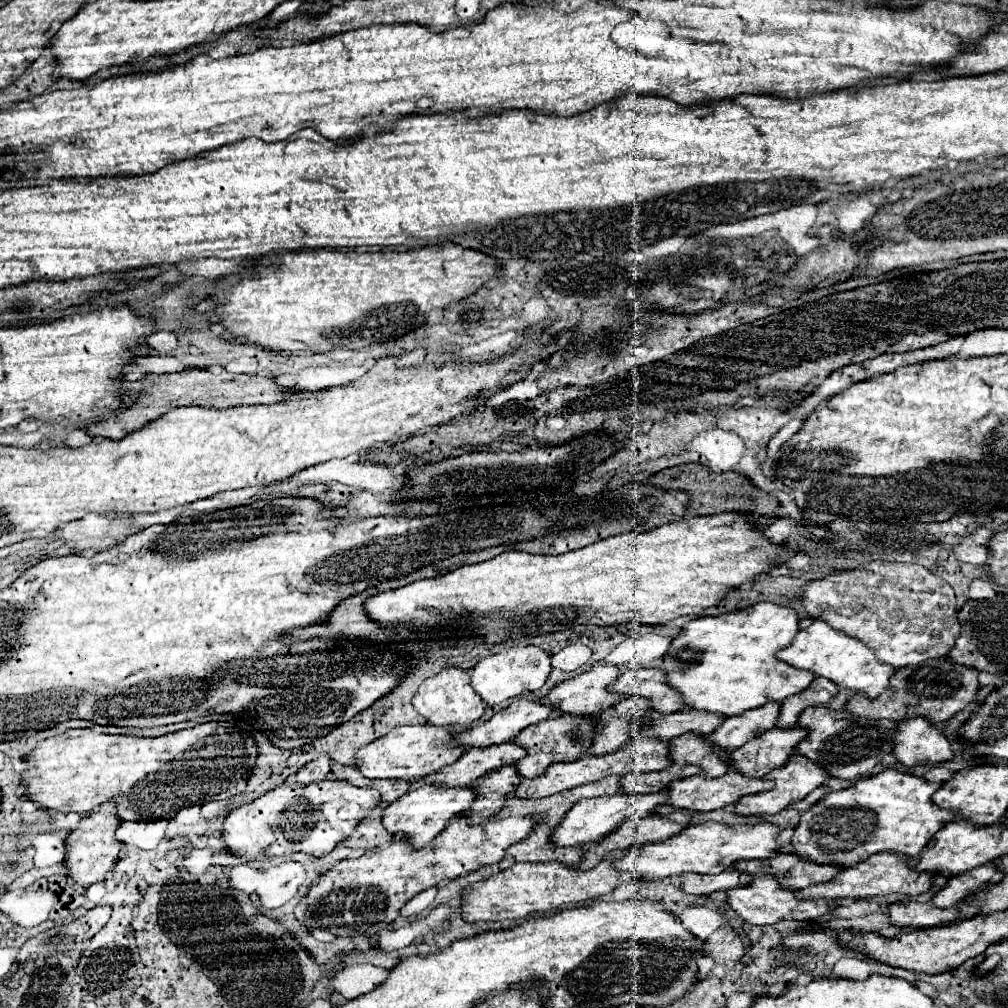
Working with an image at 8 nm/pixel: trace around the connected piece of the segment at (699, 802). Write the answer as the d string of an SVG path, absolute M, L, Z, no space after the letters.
M726 772L724 776L718 776L718 778L706 778L704 774L698 774L698 776L684 778L684 780L674 780L666 788L666 792L668 792L668 804L670 806L692 810L692 812L720 810L720 808L726 808L726 806L738 802L746 794L760 794L760 792L766 792L766 790L772 790L772 782L768 782L764 778L740 776L738 772Z

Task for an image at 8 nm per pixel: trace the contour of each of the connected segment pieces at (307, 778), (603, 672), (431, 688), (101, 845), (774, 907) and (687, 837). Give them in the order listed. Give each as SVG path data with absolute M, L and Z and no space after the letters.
M324 754L312 762L308 762L306 766L302 766L296 774L294 774L294 780L298 784L312 784L312 782L322 782L330 772L330 758Z
M598 662L588 672L554 686L540 702L556 706L560 714L594 716L616 704L616 700L622 700L622 696L612 696L606 690L616 680L616 674L620 674L616 666Z
M446 668L434 678L424 680L412 704L432 726L470 726L482 718L486 708L482 698L470 686L470 670L462 668Z
M102 804L100 808L96 808L90 816L82 818L78 822L78 826L70 832L70 836L66 838L66 858L64 864L70 870L70 878L78 884L78 886L90 886L96 882L102 882L106 878L106 874L114 868L120 850L122 850L122 842L118 842L114 838L114 832L118 828L120 820L116 818L116 806L114 804Z
M758 874L752 878L748 886L732 888L726 890L726 902L728 906L748 924L754 926L764 926L764 924L774 924L780 920L800 920L800 922L810 922L816 920L818 916L830 912L830 902L828 900L798 900L792 890L780 888L780 884L768 876L768 874Z
M704 822L698 826L686 826L680 834L664 842L630 848L628 854L622 860L614 860L612 866L618 872L628 872L634 880L658 880L682 872L718 874L730 868L730 864L734 864L736 860L756 860L756 858L760 860L778 854L776 836L778 828L770 822L760 822L756 826L738 826L738 828L718 822Z

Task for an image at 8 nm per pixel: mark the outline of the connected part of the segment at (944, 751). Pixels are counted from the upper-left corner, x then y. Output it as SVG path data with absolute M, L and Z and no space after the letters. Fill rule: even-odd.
M922 718L900 722L892 742L892 754L896 756L896 762L908 768L916 764L940 764L952 758L950 742L946 740L944 732Z

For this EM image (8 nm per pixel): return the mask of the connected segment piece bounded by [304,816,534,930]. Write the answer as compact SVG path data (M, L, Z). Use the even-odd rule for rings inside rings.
M464 816L452 820L426 848L412 850L406 840L392 840L386 848L368 850L360 858L342 860L330 868L318 884L304 896L306 928L360 928L392 924L400 908L418 892L436 886L440 880L458 878L482 866L498 864L504 852L526 838L534 828L534 818L492 818L470 826Z

